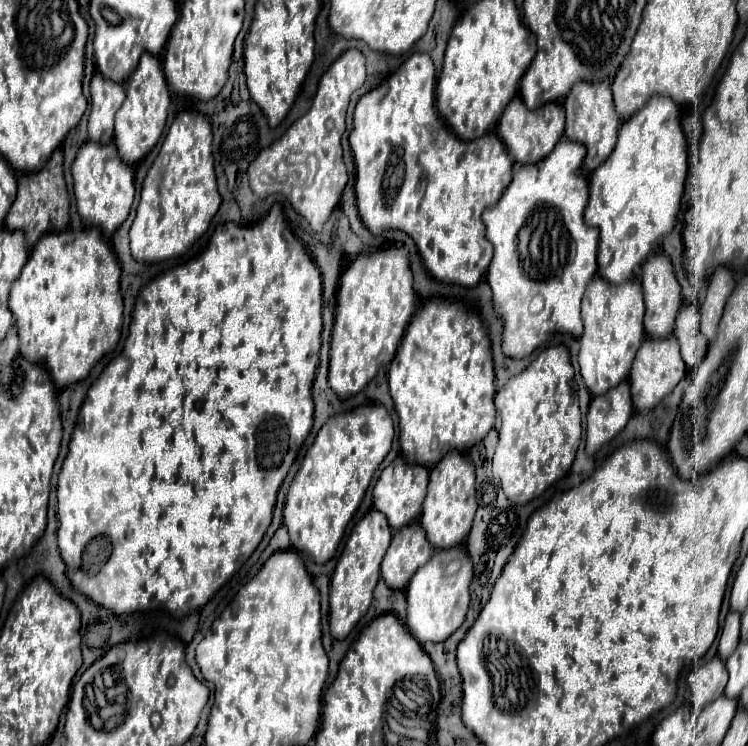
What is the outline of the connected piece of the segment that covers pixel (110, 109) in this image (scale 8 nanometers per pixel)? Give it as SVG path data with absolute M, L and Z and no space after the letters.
M96 73L90 81L90 97L92 109L88 119L88 137L96 143L110 143L114 137L114 115L124 103L124 85Z

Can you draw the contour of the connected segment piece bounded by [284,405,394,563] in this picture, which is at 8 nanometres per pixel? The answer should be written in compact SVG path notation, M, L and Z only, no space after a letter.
M362 405L332 415L322 425L286 493L284 525L294 549L308 553L316 563L326 563L334 557L374 471L392 447L392 439L394 425L384 405Z

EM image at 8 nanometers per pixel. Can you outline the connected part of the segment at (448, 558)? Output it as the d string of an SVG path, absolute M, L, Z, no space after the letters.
M458 545L448 551L436 551L432 559L416 571L406 587L406 627L410 629L416 641L424 643L438 643L448 639L464 621L468 605L470 605L470 583L474 577L474 567L470 553L466 547Z

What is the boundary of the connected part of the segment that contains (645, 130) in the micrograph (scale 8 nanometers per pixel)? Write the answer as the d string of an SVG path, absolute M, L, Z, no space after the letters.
M654 95L640 111L622 121L614 151L590 175L590 199L584 209L584 221L600 229L598 275L610 283L632 279L636 267L640 267L646 257L658 249L660 239L674 227L688 173L688 145L680 129L678 111L680 109L672 99L666 95Z

